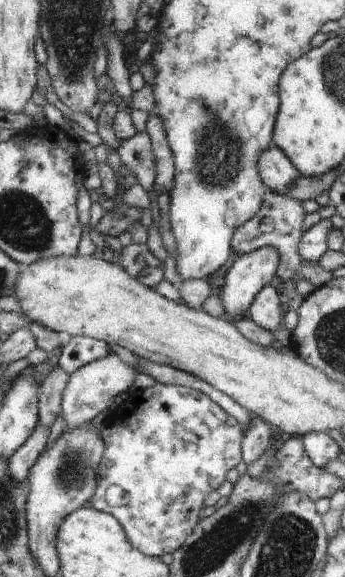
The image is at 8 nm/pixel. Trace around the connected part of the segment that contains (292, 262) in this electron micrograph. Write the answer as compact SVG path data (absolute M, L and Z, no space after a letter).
M266 190L263 198L261 198L259 212L251 220L247 220L245 224L241 224L239 228L233 230L229 241L230 250L233 250L239 256L259 248L271 246L279 254L279 266L276 270L278 278L281 279L281 282L296 282L295 272L299 270L301 264L313 264L315 266L315 262L305 262L297 254L299 239L304 233L300 230L304 217L305 212L303 212L300 201L291 199L287 195L281 196Z

